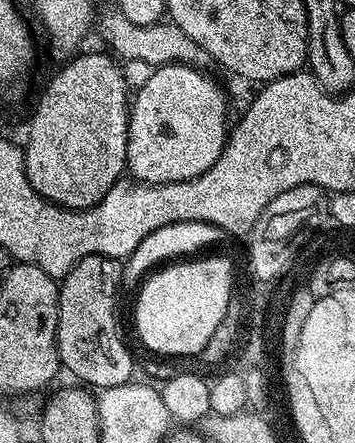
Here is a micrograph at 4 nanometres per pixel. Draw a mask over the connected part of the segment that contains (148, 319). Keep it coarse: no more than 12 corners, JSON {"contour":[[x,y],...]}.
{"contour":[[218,255],[141,284],[134,327],[158,355],[197,356],[235,290]]}

